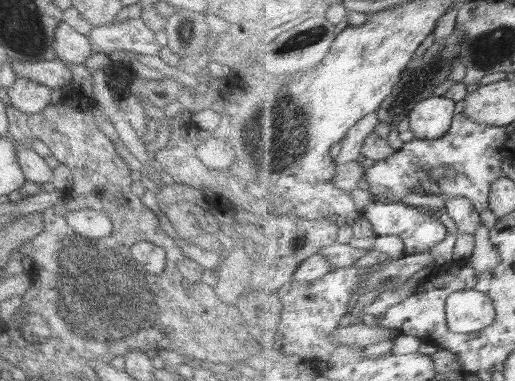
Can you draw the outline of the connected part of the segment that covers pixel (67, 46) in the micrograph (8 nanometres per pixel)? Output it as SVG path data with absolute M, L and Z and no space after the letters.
M60 22L54 30L52 50L59 62L64 65L83 65L91 54L90 44L85 36L75 32L65 22Z

